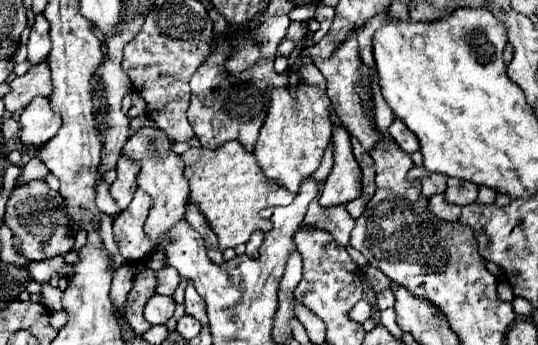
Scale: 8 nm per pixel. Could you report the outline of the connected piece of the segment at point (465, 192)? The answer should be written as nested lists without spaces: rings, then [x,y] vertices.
[[[448,178],[448,188],[444,192],[444,198],[448,198],[450,204],[458,204],[458,206],[468,206],[476,200],[478,196],[478,186],[466,180],[458,180],[458,178]]]

